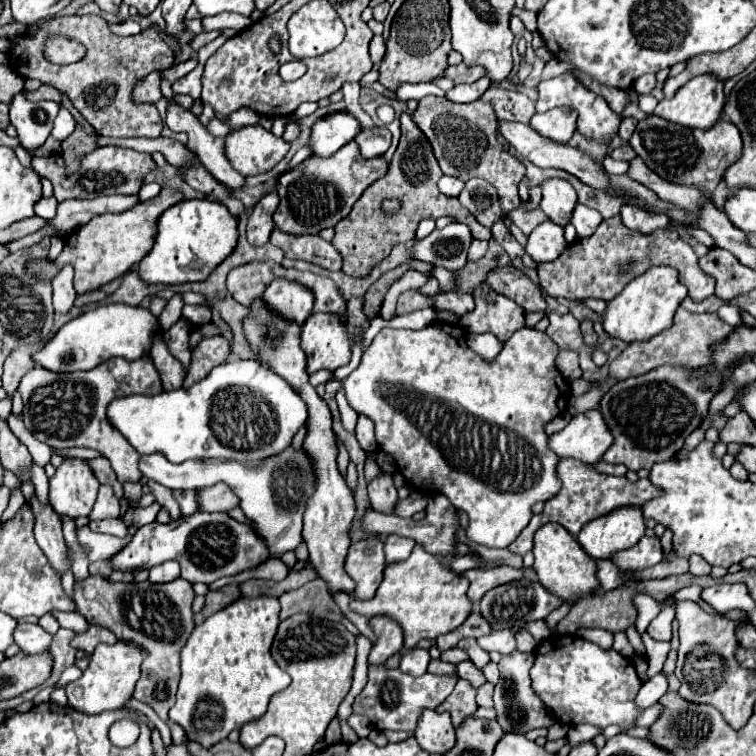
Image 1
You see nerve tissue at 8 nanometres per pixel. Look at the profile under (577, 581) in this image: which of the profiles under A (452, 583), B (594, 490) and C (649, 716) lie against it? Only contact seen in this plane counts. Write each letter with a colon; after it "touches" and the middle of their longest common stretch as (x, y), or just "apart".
A: apart
B: touches (557, 524)
C: apart

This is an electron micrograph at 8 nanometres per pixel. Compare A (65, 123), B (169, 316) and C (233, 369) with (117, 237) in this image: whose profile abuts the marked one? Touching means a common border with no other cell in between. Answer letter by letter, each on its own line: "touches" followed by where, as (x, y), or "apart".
A: apart
B: apart
C: apart

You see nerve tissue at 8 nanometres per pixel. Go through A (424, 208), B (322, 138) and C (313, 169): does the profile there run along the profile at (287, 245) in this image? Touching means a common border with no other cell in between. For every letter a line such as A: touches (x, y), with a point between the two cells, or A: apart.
A: touches (339, 254)
B: apart
C: touches (294, 234)

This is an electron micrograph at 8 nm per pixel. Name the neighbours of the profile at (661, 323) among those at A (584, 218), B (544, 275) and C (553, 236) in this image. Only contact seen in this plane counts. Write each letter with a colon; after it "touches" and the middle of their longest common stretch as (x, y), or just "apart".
A: apart
B: touches (648, 270)
C: apart

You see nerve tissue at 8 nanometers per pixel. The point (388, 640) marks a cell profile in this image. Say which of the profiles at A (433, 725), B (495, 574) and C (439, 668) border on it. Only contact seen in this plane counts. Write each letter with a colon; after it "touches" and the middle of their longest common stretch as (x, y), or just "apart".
A: apart
B: apart
C: apart

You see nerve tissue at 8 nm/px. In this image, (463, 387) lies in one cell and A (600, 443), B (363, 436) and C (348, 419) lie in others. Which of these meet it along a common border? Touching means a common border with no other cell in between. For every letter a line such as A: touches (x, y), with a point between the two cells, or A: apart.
A: touches (551, 449)
B: touches (374, 427)
C: touches (349, 403)

